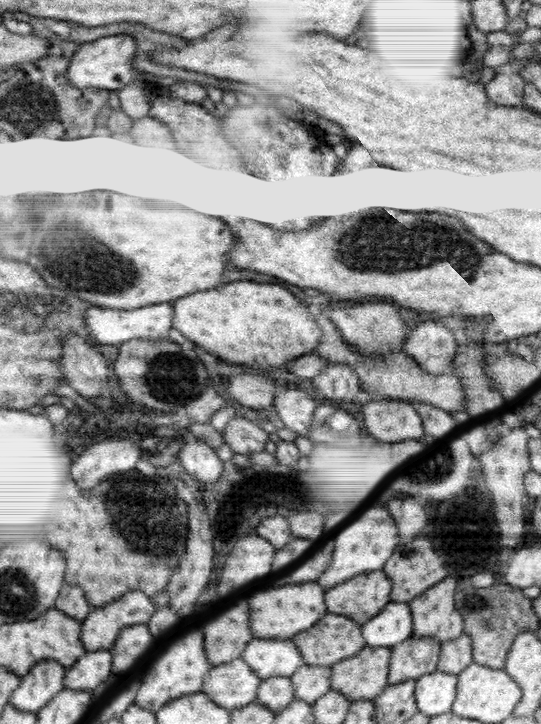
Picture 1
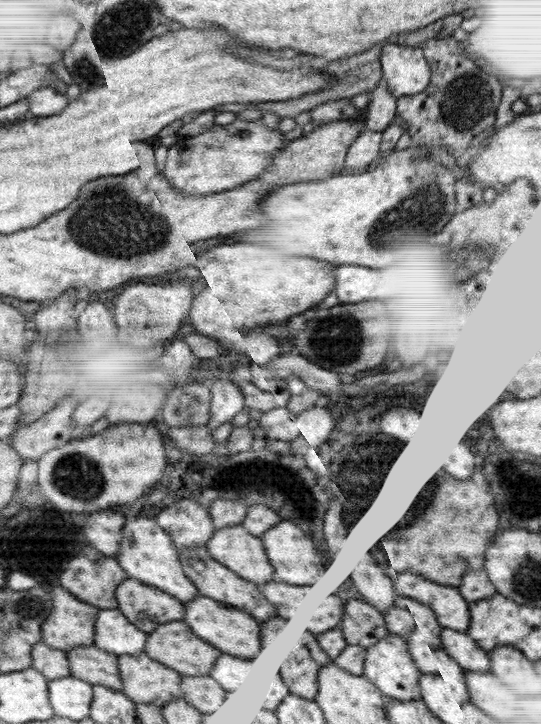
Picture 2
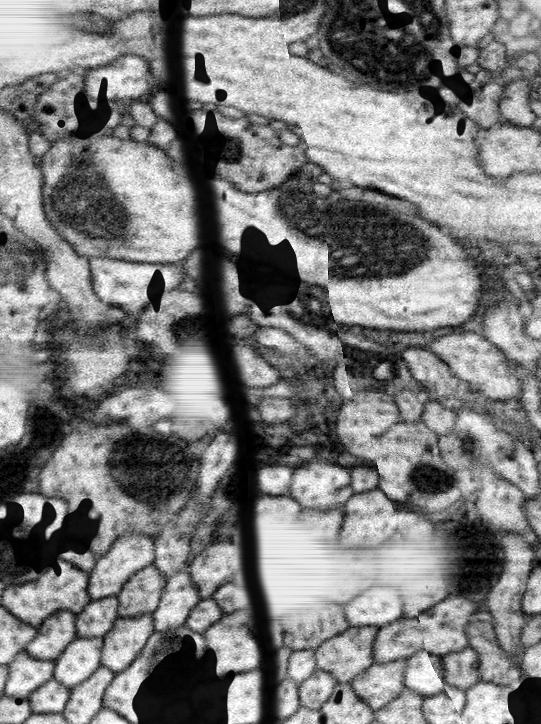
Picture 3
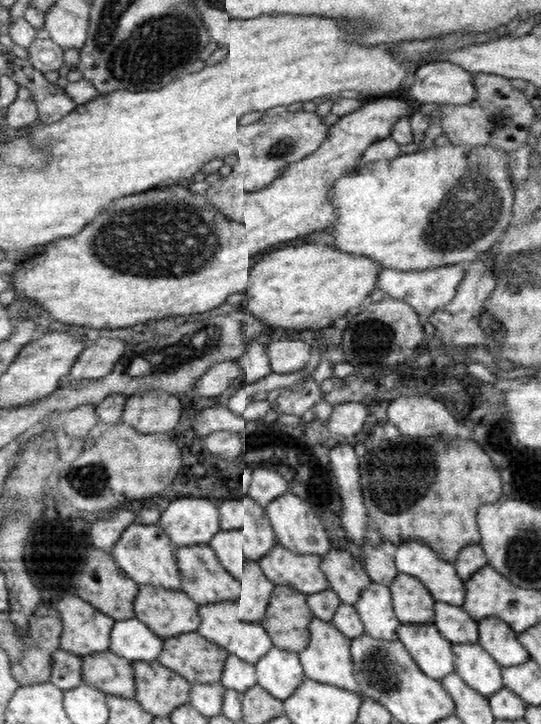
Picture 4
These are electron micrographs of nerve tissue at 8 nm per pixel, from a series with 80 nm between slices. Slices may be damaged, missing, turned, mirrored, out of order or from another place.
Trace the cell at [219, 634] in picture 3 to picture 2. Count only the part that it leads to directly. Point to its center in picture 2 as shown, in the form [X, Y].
[352, 704]

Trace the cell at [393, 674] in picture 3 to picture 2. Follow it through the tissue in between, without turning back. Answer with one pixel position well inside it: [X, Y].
[115, 710]

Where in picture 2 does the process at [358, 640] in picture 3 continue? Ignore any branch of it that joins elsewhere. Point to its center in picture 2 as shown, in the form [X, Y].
[148, 682]

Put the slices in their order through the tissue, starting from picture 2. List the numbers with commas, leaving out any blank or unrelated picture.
2, 1, 4, 3

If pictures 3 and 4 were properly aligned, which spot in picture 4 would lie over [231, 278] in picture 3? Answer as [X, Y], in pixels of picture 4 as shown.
[267, 274]

